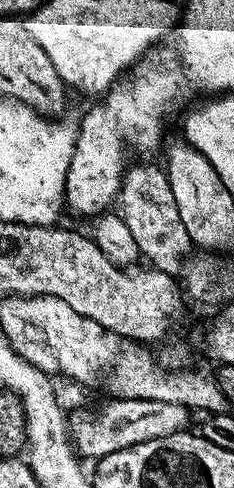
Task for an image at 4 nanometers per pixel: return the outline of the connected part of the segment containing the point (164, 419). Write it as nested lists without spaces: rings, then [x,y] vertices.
[[[109,398],[109,403],[105,405],[104,408],[101,409],[100,412],[96,411],[76,411],[73,413],[71,412],[70,415],[70,439],[71,442],[74,444],[75,450],[79,452],[81,456],[85,460],[92,459],[91,461],[98,461],[102,457],[106,457],[110,453],[118,453],[118,449],[126,449],[130,445],[138,445],[142,441],[154,441],[158,437],[170,437],[174,433],[178,433],[179,431],[188,431],[190,427],[190,411],[187,407],[183,407],[180,404],[172,404],[170,401],[150,401],[150,400],[134,400],[134,399],[122,399],[122,398]]]

